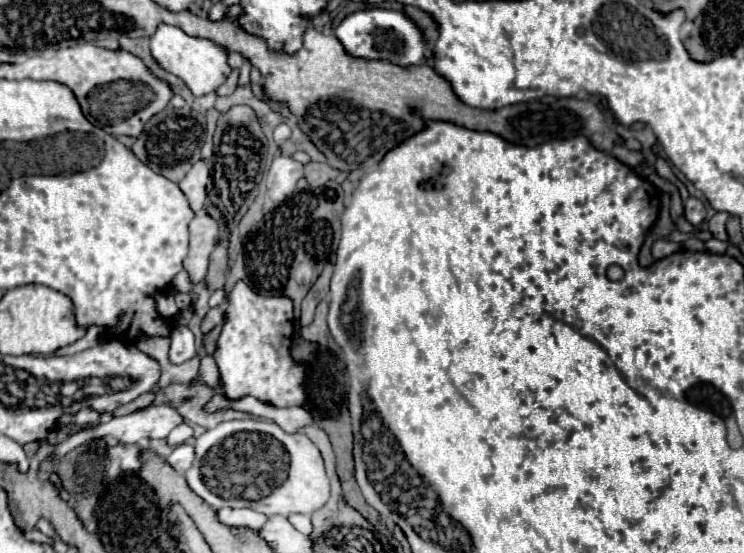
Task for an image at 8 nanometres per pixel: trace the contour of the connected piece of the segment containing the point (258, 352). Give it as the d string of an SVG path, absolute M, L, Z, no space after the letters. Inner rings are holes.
M237 282L231 292L231 304L225 314L225 326L219 336L215 360L221 370L221 382L229 400L247 394L277 408L301 406L305 402L305 368L295 364L289 354L293 336L293 304L285 296L259 296L245 282Z

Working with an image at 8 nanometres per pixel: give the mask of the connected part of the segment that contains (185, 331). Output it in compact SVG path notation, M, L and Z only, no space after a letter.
M177 326L170 334L170 339L169 359L171 363L181 364L197 356L195 336L187 326Z

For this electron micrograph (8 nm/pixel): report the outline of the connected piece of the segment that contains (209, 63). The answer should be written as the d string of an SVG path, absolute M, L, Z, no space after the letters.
M161 24L157 28L157 32L151 36L151 56L157 60L157 64L163 70L179 76L195 96L207 96L215 92L231 72L227 64L227 52L221 46L217 46L211 40L187 36L177 26Z

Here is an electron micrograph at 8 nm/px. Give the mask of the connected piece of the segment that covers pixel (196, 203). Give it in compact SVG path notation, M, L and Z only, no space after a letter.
M199 160L193 164L191 172L179 182L179 188L185 192L185 196L189 198L189 204L195 212L199 212L205 206L207 200L207 192L205 186L211 178L211 160Z

